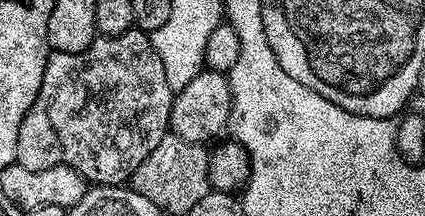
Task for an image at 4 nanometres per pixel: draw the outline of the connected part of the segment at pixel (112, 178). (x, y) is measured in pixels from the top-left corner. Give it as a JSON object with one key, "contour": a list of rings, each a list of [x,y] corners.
{"contour":[[[133,29],[121,35],[100,35],[82,53],[52,51],[46,61],[42,89],[18,129],[16,162],[26,169],[66,165],[79,171],[89,184],[119,187],[154,153],[158,141],[169,134],[174,92],[166,81],[162,60],[151,44],[149,32]]]}

